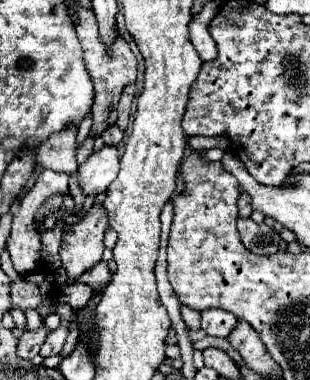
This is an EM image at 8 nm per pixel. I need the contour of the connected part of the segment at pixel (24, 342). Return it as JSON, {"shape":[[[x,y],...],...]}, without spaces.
{"shape":[[[44,326],[38,328],[38,330],[34,330],[34,332],[26,330],[26,332],[18,338],[18,348],[16,348],[18,356],[20,356],[22,360],[32,360],[32,358],[40,352],[40,346],[42,346],[44,340],[46,340],[46,330],[44,330]]]}

